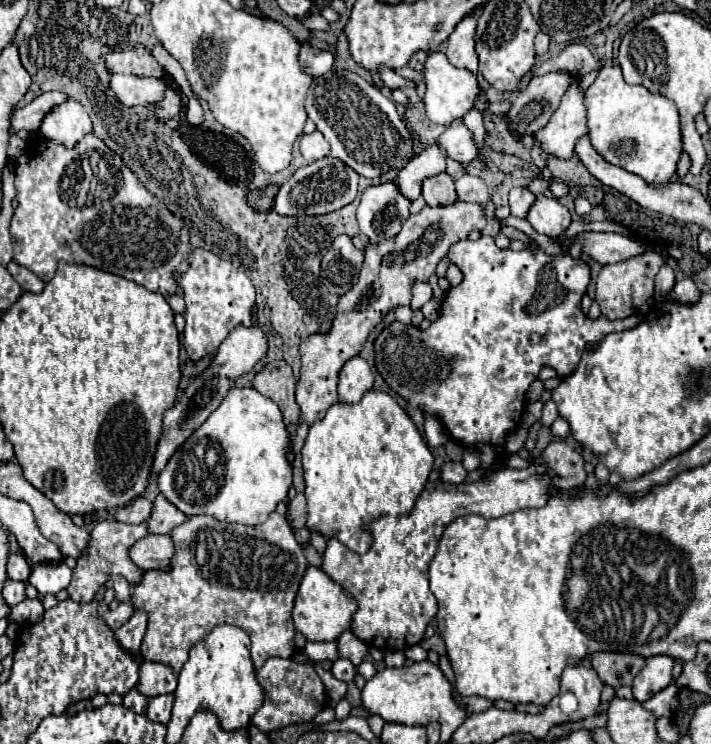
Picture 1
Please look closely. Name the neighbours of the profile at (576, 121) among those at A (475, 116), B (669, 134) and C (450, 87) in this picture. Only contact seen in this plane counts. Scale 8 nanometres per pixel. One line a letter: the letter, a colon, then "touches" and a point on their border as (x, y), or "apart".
A: apart
B: touches (586, 113)
C: apart

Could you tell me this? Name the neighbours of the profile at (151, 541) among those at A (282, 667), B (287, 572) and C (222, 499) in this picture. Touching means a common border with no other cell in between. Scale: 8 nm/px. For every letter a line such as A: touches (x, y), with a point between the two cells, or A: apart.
A: apart
B: touches (172, 558)
C: apart

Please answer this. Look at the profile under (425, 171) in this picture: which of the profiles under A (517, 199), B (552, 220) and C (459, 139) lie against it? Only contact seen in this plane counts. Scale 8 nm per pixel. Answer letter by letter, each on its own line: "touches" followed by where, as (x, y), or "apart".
A: apart
B: apart
C: touches (441, 148)

